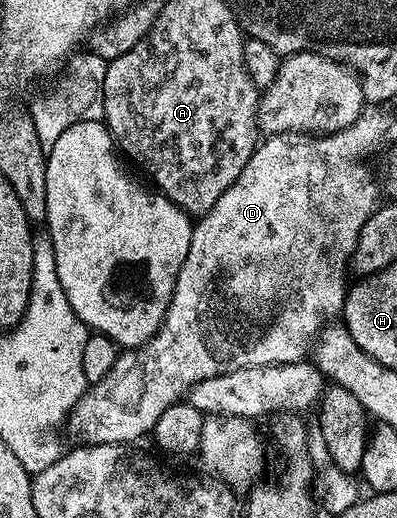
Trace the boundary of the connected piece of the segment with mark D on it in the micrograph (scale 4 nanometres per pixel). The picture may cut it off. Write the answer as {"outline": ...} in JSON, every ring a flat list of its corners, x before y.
{"outline":[[365,123,351,125,349,129,340,129,337,133,330,133,327,135,308,135,303,139,293,140,288,135,268,135,263,138,257,144,256,150,250,155,250,159,246,163,246,167,242,167,242,175,238,175,238,179,234,179,234,183,230,187,226,187,226,191,222,195,222,199,218,199,218,203,214,203,214,207,209,213,203,214,193,224,192,238,190,239,190,251,186,255,186,263,182,263,182,267,178,271,178,279,174,283,174,295,170,299,170,307,166,311,164,316,164,322,160,324,160,330,151,337,145,345,139,347,128,347,123,350,117,356,114,367,110,367,110,371,102,379,91,382,88,388,84,390,84,394,78,399,78,403,73,407,71,413,66,418,66,426,68,425,68,433,73,437,73,442,80,445,118,445,121,443,136,443,139,437,147,438,151,434,154,423,158,423,158,415,162,415,162,411,166,411,166,407,170,407,174,402,181,400,191,390,193,385,202,383,202,379,214,379,214,375,222,375,223,373,229,373,230,371,238,371,242,367,258,367,259,365,281,365,282,363,288,363,290,361,299,361,305,356,306,350,309,348,310,342,313,337,318,333,321,327,325,324,327,319,341,312,344,307,344,294,346,292,346,284,344,280,350,277,350,262,352,259,352,252,354,247,358,243,358,235,362,231,362,227,366,223,366,219,372,214,375,209,378,208,378,200,376,201,376,193,378,197,378,187,372,183,372,177,368,174,367,169,364,167,360,160,364,157,364,152,368,149,368,141,372,141,376,137,376,129,372,125,364,125]]}

